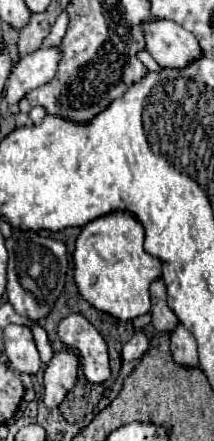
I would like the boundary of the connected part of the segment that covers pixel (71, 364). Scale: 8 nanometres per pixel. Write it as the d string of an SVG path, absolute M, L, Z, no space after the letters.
M59 352L45 368L43 376L43 404L55 408L63 402L69 388L77 380L77 356L71 352Z

